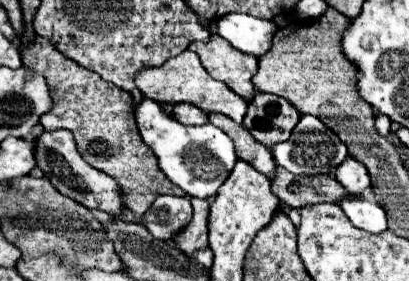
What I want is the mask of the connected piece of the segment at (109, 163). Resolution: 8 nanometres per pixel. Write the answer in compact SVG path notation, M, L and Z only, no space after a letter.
M37 37L29 49L23 51L23 65L45 77L53 97L53 105L47 113L43 113L41 125L49 131L69 129L75 137L81 157L91 167L107 173L119 183L123 205L129 211L143 217L159 195L185 195L165 177L157 165L155 153L143 143L133 117L131 93L103 81L95 71L89 71L67 59L43 37Z

